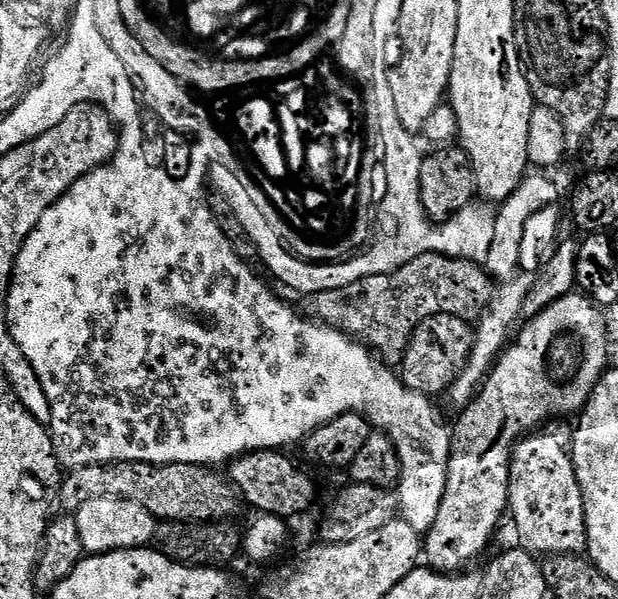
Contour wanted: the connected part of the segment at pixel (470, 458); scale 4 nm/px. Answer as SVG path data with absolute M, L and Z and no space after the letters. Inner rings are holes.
M503 434L503 450L450 449L443 504L439 504L439 516L435 516L435 524L423 538L423 558L432 569L442 574L468 571L472 567L469 565L488 548L501 517L506 517L509 509L509 466L513 463L513 447L511 443L505 442Z

